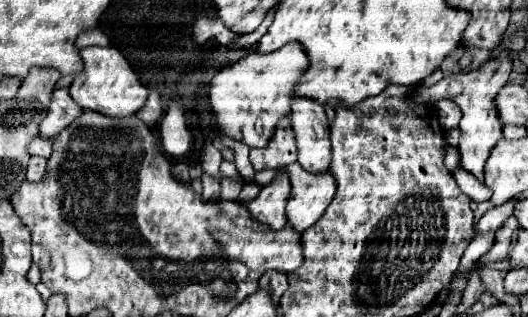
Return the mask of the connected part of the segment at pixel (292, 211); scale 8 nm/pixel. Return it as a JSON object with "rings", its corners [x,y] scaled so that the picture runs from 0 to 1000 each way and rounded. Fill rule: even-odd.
{"rings":[[[563,511],[555,517],[544,517],[536,530],[527,536],[498,536],[485,543],[481,562],[475,571],[485,577],[492,590],[500,590],[504,577],[511,577],[528,543],[540,543],[551,568],[551,618],[544,631],[544,707],[555,713],[559,732],[578,732],[585,713],[597,707],[597,694],[608,688],[608,675],[616,669],[616,656],[623,650],[631,612],[634,612],[634,574],[627,562],[627,543],[616,543],[616,549],[589,549],[589,543],[578,543]]]}

